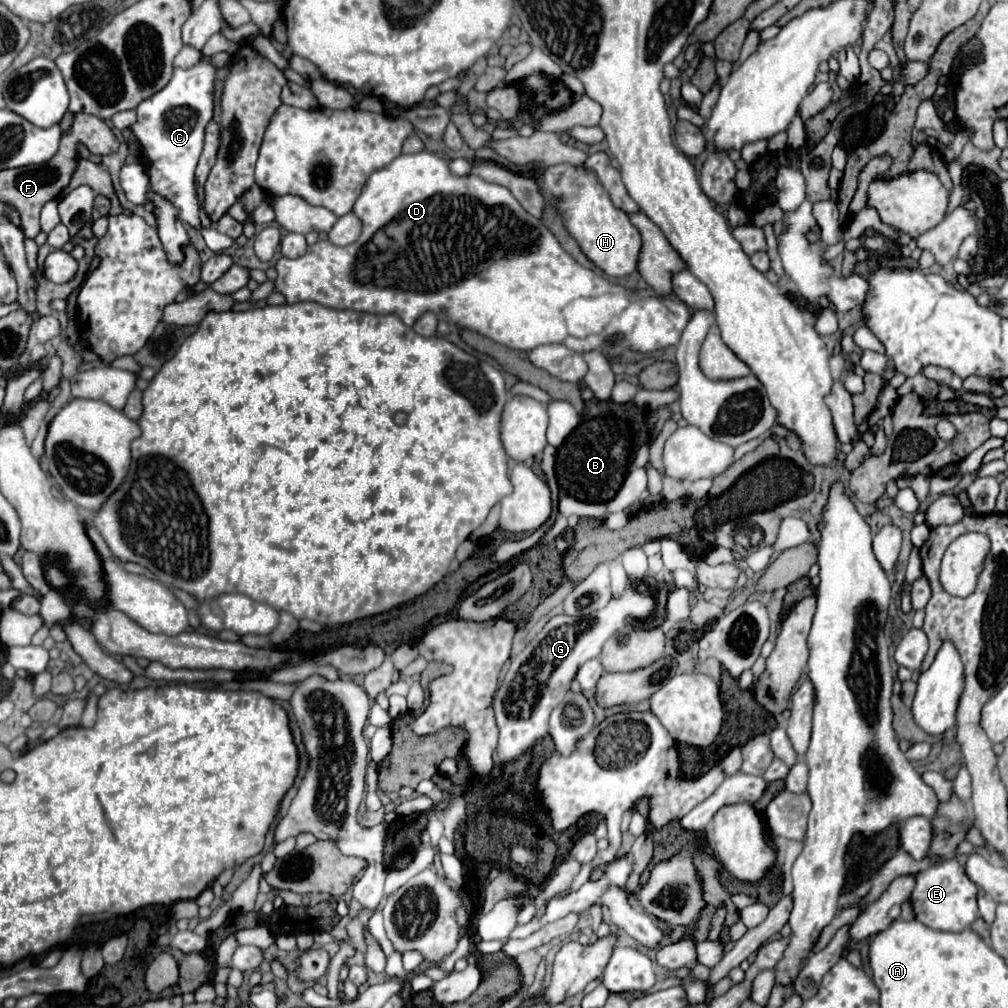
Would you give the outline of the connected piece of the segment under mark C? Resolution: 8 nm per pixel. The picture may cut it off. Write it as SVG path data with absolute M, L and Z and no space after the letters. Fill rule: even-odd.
M207 56L191 68L175 68L171 82L161 92L137 106L137 122L131 126L151 162L147 164L151 188L155 188L155 192L161 196L167 196L167 200L179 208L179 218L189 222L193 228L201 228L201 206L195 196L195 166L203 150L205 126L213 118L215 74L217 68Z

